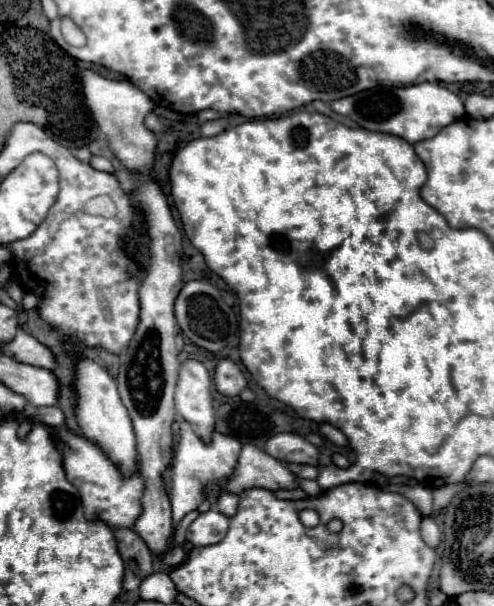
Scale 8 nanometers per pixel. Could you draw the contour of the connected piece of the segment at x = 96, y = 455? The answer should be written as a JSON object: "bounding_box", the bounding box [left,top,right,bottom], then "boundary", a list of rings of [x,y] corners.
{"bounding_box":[56,427,144,527],"boundary":[[[68,427],[56,429],[56,435],[58,435],[58,441],[64,443],[64,447],[60,447],[60,451],[64,455],[66,477],[78,489],[86,517],[88,519],[98,517],[98,519],[106,521],[110,527],[132,527],[136,517],[140,515],[140,497],[144,491],[144,481],[142,481],[140,473],[124,479],[118,473],[116,465],[100,451],[100,447],[96,447],[86,437],[74,435]]]}

